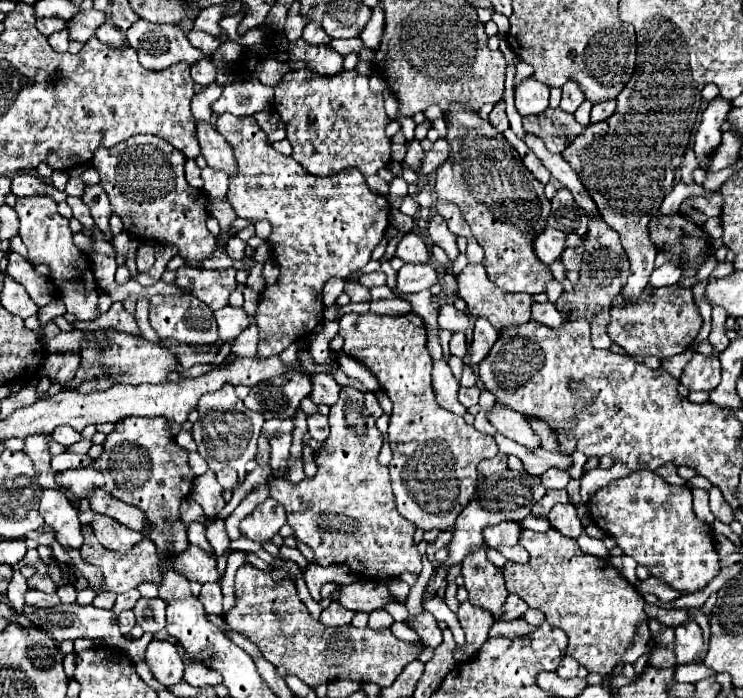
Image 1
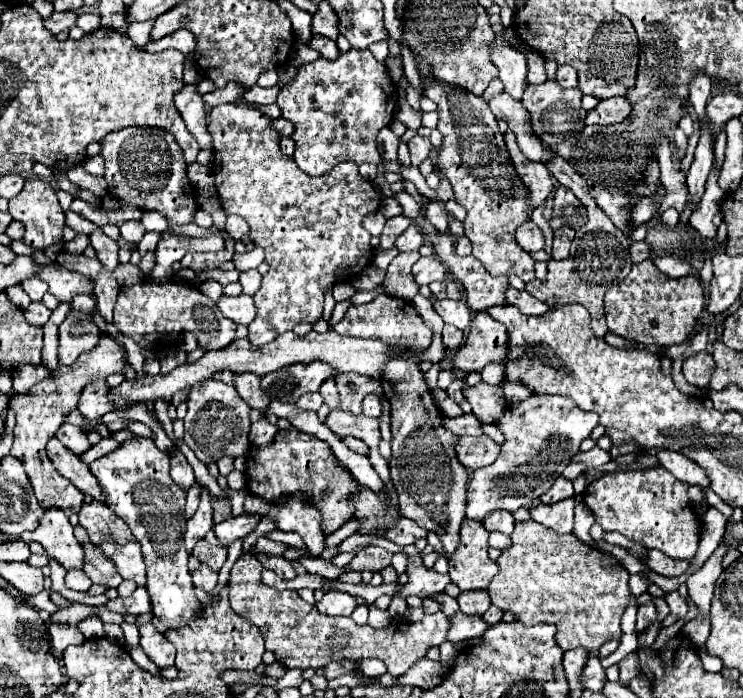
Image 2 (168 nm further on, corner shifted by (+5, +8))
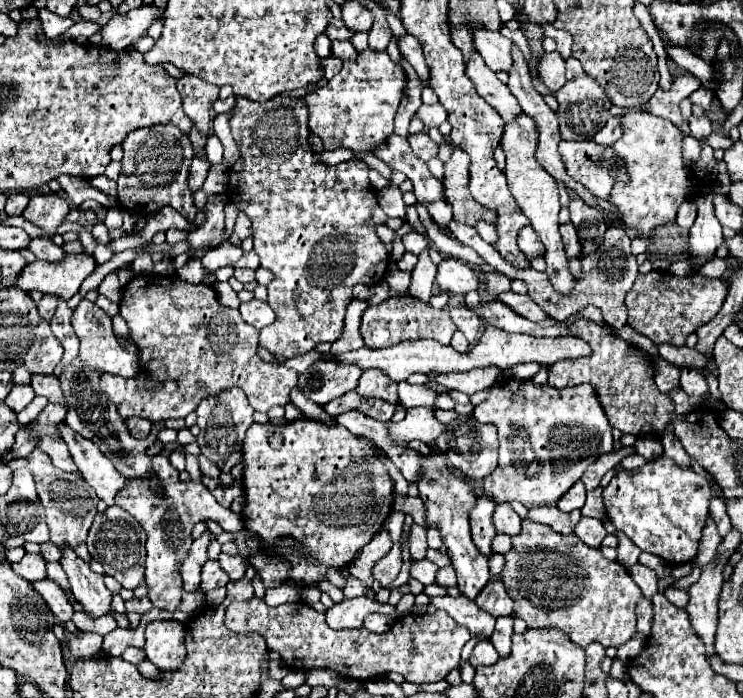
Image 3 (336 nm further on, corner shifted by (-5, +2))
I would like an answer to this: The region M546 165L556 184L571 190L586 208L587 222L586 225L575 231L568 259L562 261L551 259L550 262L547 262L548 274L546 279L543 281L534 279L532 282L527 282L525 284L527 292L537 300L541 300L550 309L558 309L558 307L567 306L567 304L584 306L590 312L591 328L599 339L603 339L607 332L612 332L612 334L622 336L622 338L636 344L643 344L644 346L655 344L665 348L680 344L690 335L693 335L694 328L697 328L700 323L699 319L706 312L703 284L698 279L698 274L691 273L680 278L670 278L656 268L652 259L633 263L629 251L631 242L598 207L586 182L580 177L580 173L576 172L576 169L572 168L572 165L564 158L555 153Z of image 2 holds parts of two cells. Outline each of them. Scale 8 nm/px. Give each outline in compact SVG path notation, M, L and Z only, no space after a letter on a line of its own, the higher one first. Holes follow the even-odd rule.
M553 153L552 159L546 163L550 175L556 184L564 186L573 192L574 196L587 210L587 222L579 230L575 231L568 259L547 262L548 274L543 281L534 279L527 282L526 290L537 300L541 300L550 309L558 309L567 304L580 304L590 312L591 328L599 339L603 339L608 332L605 319L604 297L613 285L624 280L633 264L629 248L631 242L615 224L605 216L605 212L598 207L592 198L590 191L580 173L572 168L569 162Z
M652 259L633 263L628 276L617 285L610 287L604 297L608 332L644 346L655 344L658 347L665 348L680 344L680 342L689 338L690 335L693 335L694 328L697 328L700 323L699 319L706 312L703 284L698 278L699 276L696 273L681 276L680 278L670 278L670 276L666 276L666 274L656 268Z

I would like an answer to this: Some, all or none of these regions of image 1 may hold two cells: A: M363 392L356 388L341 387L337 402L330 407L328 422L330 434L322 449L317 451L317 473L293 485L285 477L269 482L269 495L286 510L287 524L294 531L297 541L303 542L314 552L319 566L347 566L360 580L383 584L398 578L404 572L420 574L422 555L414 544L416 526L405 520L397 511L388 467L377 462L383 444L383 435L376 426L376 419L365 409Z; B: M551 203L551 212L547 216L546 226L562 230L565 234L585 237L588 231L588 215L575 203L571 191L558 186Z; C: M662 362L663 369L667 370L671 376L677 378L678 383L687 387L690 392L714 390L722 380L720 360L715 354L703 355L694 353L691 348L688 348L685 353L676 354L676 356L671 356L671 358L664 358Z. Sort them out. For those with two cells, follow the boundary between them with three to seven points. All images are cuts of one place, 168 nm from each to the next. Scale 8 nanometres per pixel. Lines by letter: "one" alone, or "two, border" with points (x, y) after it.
A: one
B: one
C: two, border (693, 352), (682, 368), (678, 378)

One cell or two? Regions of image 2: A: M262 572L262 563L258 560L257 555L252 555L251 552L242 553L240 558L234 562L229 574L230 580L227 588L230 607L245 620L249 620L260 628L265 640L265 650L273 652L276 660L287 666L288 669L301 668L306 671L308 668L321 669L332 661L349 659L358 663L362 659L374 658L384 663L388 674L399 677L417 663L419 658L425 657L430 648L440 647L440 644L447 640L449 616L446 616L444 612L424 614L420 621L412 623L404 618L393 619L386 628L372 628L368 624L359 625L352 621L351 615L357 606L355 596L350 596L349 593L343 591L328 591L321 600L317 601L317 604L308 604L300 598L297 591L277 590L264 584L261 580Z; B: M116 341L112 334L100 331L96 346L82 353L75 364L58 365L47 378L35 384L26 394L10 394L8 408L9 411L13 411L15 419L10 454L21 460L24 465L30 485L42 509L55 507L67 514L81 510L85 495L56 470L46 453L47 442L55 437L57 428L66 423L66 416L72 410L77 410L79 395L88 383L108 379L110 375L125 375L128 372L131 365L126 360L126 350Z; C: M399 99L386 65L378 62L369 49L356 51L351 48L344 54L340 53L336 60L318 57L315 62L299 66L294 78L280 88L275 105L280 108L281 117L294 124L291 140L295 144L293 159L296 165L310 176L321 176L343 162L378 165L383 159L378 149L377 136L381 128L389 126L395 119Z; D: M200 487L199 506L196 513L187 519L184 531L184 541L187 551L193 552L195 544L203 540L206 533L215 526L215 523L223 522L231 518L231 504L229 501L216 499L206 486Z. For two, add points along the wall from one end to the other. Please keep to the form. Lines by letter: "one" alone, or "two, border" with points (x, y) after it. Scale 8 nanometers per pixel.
A: two, border (315, 604), (315, 607), (322, 613), (350, 617)
B: one
C: one
D: two, border (211, 495), (213, 520), (215, 522)

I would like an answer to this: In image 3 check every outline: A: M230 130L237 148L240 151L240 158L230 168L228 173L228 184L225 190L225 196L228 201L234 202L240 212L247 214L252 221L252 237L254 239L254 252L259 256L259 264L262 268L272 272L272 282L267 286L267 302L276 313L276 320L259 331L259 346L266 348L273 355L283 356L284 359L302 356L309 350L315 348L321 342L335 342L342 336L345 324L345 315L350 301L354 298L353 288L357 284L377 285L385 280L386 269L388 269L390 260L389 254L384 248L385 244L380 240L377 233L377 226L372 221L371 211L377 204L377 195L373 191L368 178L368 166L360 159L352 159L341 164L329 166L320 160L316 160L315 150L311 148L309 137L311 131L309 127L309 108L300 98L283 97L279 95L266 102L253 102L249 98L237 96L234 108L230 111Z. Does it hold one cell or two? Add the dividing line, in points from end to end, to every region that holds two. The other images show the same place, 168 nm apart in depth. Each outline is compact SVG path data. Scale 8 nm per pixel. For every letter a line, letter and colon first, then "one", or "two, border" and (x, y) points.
A: one

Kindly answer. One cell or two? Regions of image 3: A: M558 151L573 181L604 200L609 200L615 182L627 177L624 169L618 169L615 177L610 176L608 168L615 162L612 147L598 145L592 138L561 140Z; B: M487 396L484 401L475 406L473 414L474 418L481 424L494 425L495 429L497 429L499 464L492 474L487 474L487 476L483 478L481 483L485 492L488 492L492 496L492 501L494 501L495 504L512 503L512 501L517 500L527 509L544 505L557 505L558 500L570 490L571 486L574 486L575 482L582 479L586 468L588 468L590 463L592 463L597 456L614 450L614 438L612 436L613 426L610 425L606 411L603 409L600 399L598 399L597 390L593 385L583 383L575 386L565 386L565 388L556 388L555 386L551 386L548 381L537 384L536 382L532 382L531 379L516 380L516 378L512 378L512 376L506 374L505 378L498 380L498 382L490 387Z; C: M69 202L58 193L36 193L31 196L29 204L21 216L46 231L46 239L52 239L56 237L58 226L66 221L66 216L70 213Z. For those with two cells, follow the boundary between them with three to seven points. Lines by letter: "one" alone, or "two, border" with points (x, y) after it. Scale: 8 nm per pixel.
A: one
B: one
C: one

